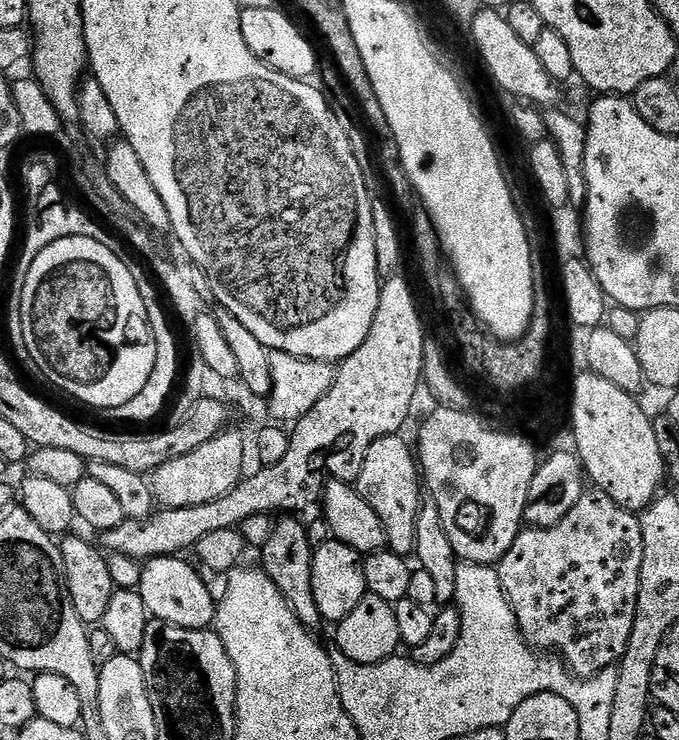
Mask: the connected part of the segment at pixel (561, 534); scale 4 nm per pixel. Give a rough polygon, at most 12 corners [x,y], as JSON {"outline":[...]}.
{"outline":[[599,490],[498,565],[524,641],[573,676],[619,665],[639,515]]}

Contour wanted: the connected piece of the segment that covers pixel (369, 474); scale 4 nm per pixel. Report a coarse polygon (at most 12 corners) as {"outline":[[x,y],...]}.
{"outline":[[403,435],[366,450],[354,481],[389,551],[415,551],[422,474]]}

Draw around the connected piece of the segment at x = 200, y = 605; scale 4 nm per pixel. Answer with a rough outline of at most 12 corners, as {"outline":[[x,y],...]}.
{"outline":[[159,556],[139,594],[161,625],[208,630],[217,597],[195,563]]}

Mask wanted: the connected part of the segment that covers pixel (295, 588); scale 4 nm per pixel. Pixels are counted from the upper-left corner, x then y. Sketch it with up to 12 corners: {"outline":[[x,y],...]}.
{"outline":[[277,519],[259,553],[290,610],[316,630],[312,553],[305,521]]}

